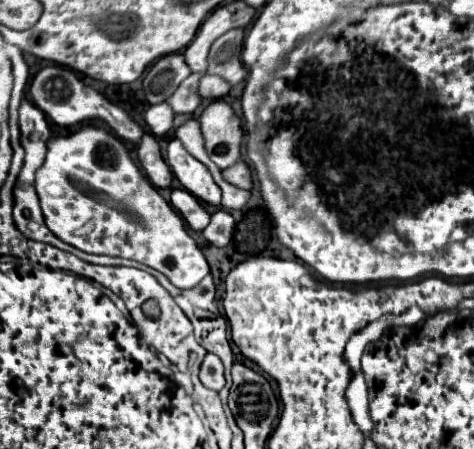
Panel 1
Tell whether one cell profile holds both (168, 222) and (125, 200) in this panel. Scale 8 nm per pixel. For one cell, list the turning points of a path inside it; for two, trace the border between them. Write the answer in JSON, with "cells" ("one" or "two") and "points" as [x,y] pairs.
{"cells":"one","points":[[147,217]]}

